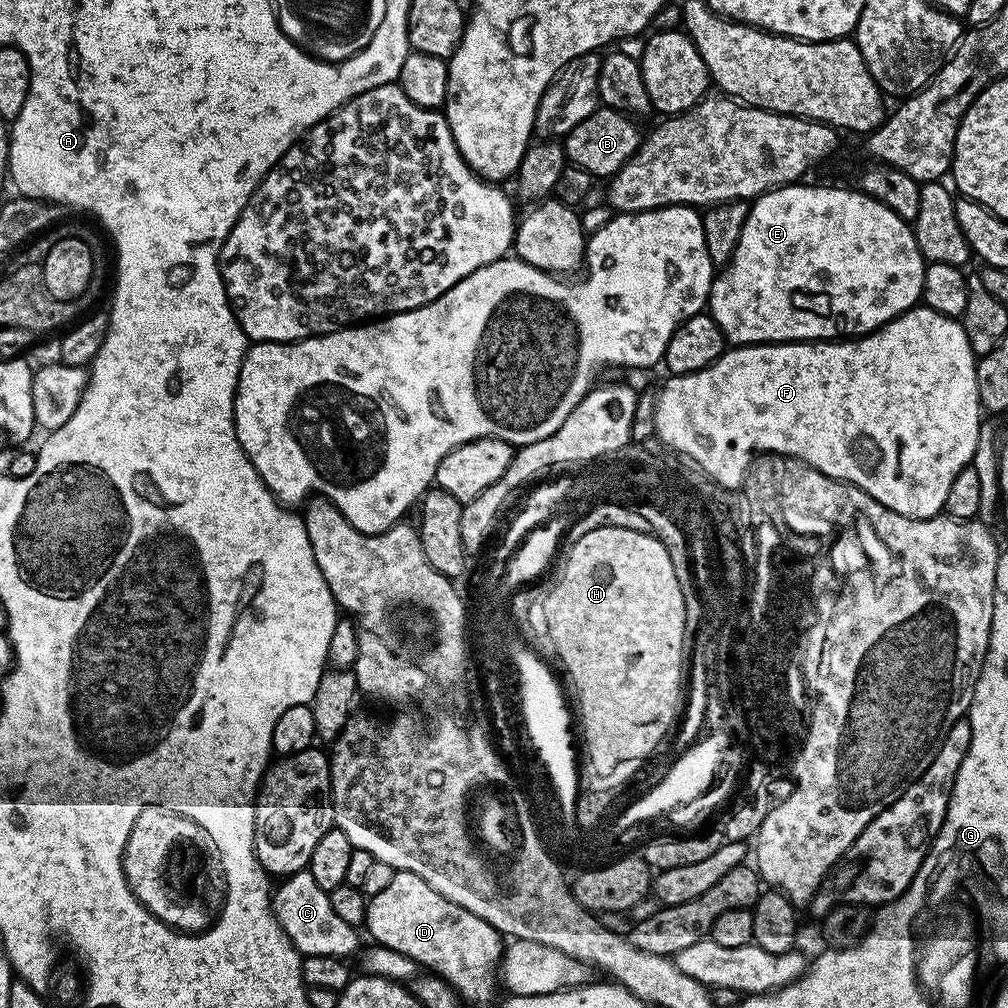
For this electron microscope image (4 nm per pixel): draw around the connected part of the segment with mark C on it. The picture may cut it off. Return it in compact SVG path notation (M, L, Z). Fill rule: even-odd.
M306 870L295 872L293 876L283 877L277 884L280 885L277 888L275 885L272 892L272 913L278 926L282 926L286 938L290 938L290 942L298 949L301 957L326 954L349 958L348 956L357 955L361 947L361 933L357 929L346 926L346 922L342 922L342 918L334 914L330 906L329 892L322 890L322 886L314 882L314 874Z

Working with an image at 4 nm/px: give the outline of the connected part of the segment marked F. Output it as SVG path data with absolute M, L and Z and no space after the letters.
M927 306L912 308L909 312L893 318L889 324L883 324L879 332L867 338L853 339L851 342L785 342L732 346L701 372L667 377L664 389L659 389L656 398L656 436L664 443L661 445L667 446L673 453L689 456L711 480L724 488L736 490L743 485L744 476L757 454L775 454L781 458L795 458L801 464L806 464L830 478L844 481L845 485L860 488L867 499L876 500L906 518L928 520L944 512L950 485L964 468L971 465L972 456L980 441L982 409L978 398L977 359L970 350L963 323L959 319L938 314L938 310Z

